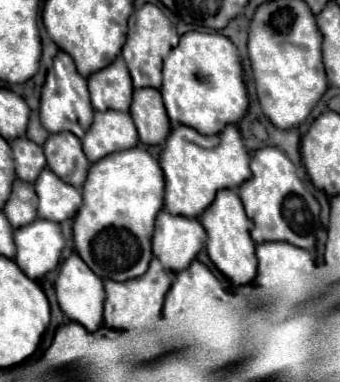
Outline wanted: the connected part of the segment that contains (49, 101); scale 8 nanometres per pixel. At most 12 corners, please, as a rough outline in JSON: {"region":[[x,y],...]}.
{"region":[[58,51],[40,97],[48,133],[82,139],[92,123],[86,79]]}

